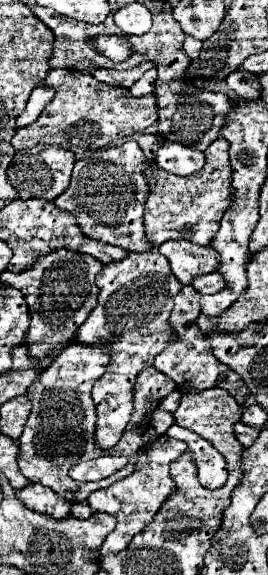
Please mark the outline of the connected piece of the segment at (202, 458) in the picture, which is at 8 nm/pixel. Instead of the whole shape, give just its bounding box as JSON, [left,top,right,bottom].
[167,423,227,489]

